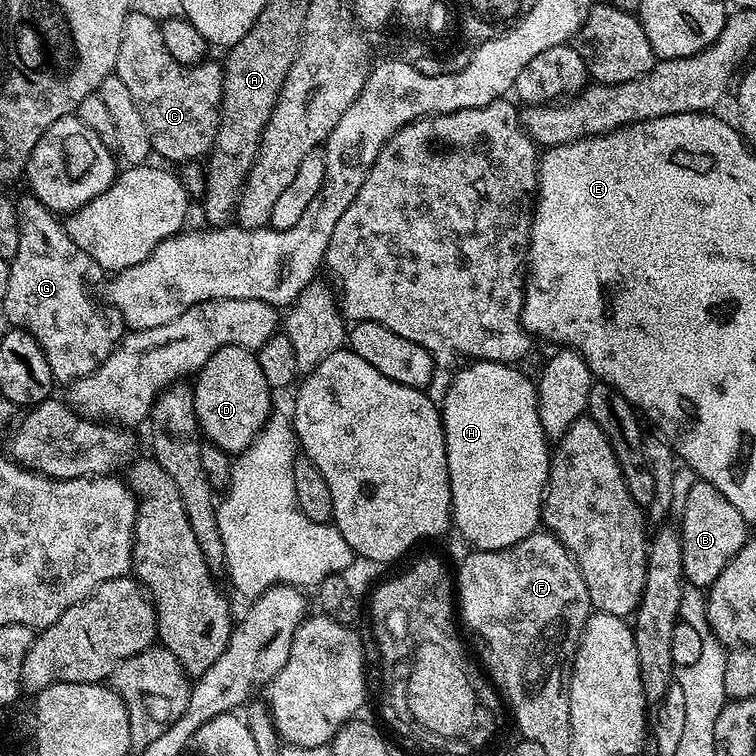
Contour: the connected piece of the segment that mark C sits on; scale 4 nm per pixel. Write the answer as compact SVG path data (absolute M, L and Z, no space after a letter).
M132 10L129 11L128 17L124 19L122 26L122 43L118 46L118 62L116 63L115 75L122 78L122 82L130 90L130 94L134 97L134 106L138 106L138 114L142 114L142 122L146 122L148 132L152 136L152 151L158 157L164 160L188 160L184 162L196 162L196 159L207 157L212 151L212 144L216 140L216 131L220 125L220 99L222 98L222 86L224 85L224 70L219 63L203 65L204 72L196 72L195 67L180 64L174 58L170 58L170 50L166 50L166 42L162 42L162 34L160 33L160 25L154 18L146 18L146 14Z

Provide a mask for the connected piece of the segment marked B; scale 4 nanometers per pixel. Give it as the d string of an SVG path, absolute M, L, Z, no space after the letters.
M697 479L696 484L690 486L690 494L686 494L686 502L684 507L679 509L678 516L684 579L693 588L707 590L750 539L749 521L745 520L742 514L738 514L738 510L734 510L731 502L726 502L726 494L701 479Z

